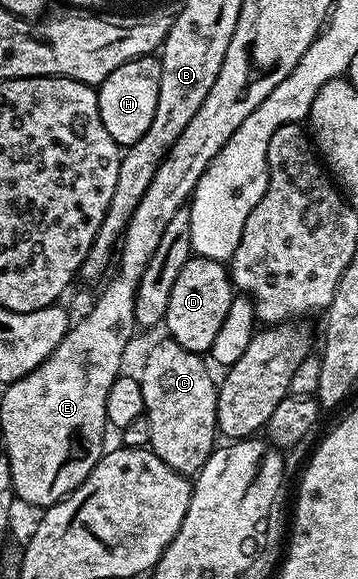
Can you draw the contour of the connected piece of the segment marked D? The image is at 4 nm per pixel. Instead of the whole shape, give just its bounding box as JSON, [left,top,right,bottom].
[163,256,234,354]

